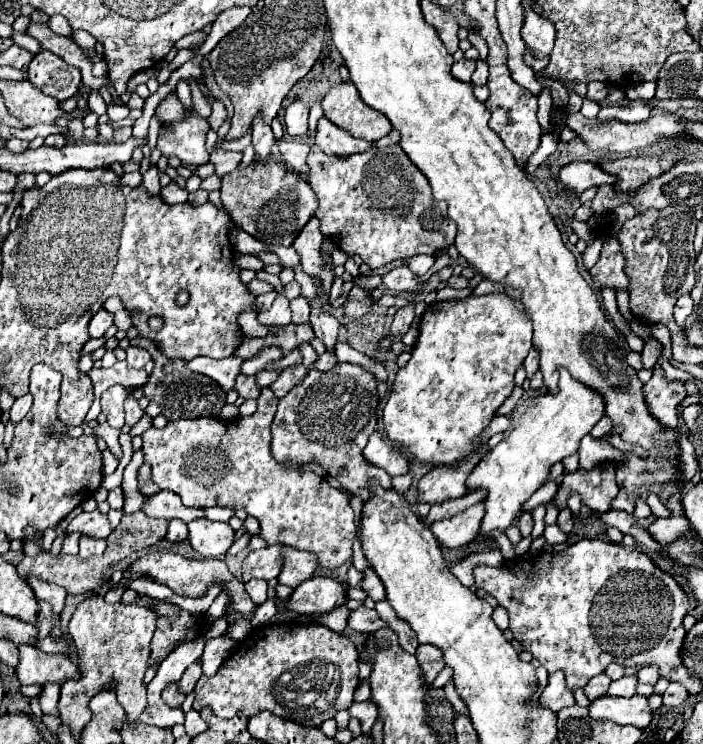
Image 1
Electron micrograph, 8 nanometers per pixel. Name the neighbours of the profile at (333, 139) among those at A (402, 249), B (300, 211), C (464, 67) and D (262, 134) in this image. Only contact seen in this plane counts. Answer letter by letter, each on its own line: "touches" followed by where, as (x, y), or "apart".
A: touches (339, 155)
B: apart
C: apart
D: apart

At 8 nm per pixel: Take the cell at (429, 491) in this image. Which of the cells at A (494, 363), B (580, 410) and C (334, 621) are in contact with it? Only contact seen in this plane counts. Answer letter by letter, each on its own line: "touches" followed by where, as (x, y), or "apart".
A: touches (459, 465)
B: touches (469, 474)
C: apart

